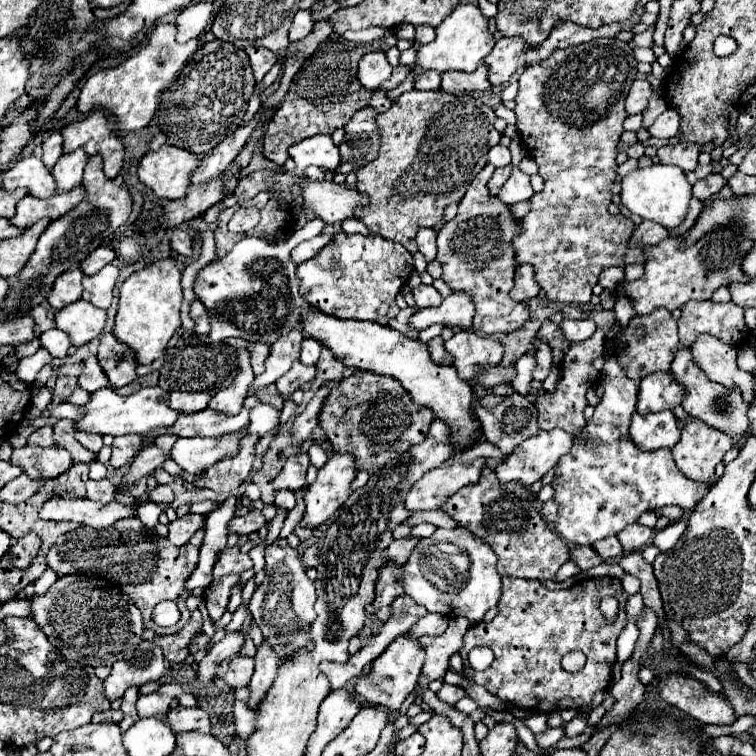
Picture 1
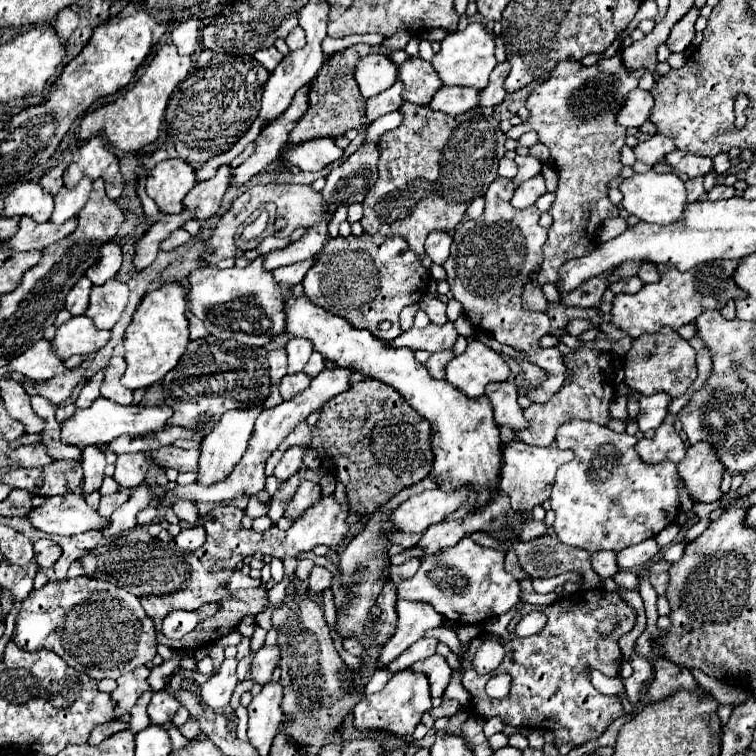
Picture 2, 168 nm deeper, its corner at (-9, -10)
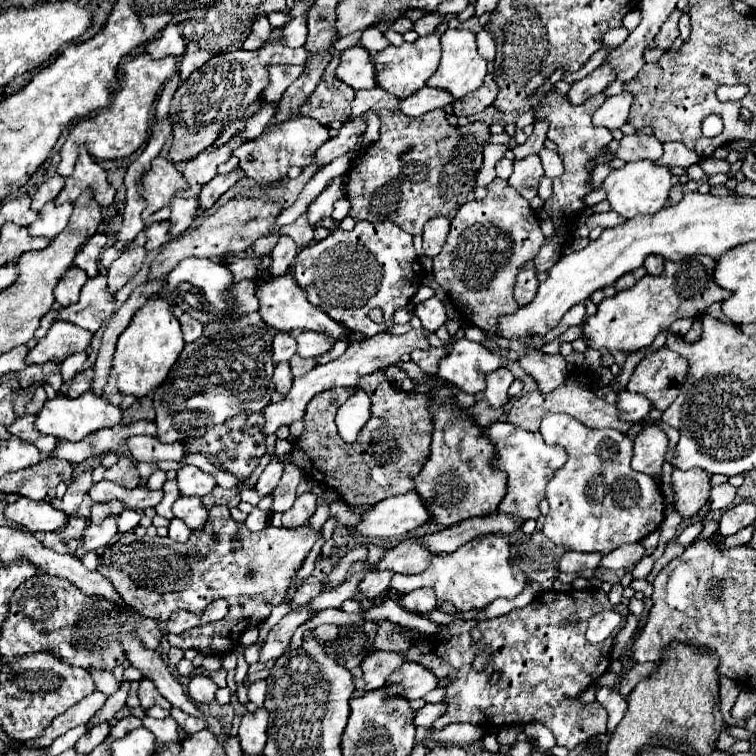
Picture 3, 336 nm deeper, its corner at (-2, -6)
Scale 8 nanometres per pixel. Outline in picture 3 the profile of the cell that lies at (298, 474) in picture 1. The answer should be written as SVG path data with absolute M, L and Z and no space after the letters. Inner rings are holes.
M312 491L298 495L296 503L282 515L282 525L290 527L290 529L304 525L316 511L316 499L318 497Z

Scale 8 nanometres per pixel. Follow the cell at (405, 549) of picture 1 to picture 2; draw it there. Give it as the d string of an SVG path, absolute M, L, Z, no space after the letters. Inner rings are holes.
M415 557L409 559L409 561L403 563L403 565L389 565L389 567L387 567L387 579L393 581L393 583L401 583L401 581L409 579L413 573L417 573L419 565L421 565L421 561L415 559Z

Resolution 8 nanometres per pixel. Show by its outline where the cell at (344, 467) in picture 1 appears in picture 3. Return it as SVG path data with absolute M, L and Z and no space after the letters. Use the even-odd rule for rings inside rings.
M214 505L206 527L194 531L188 543L174 543L170 537L158 535L138 537L130 531L102 551L98 571L114 583L114 589L130 607L136 607L136 611L158 623L166 621L176 607L202 611L212 599L224 597L230 603L224 619L166 637L170 645L180 649L222 655L240 645L240 633L246 627L262 623L272 607L286 599L286 589L300 569L300 561L322 537L322 531L312 529L310 523L296 529L268 525L258 533L250 533L244 523L236 523L230 517L226 505Z

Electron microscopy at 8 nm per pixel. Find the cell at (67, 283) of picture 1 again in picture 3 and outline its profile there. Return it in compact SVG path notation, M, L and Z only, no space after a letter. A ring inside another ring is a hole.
M70 267L66 271L66 275L58 281L58 285L54 289L54 297L60 303L60 307L68 307L68 305L74 305L78 301L80 289L86 283L86 279L88 279L86 273L78 267Z

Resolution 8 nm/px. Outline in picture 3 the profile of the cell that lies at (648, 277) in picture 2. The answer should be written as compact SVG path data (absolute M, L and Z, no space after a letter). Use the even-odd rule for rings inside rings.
M650 255L650 257L646 257L644 267L646 267L646 271L648 271L650 275L660 275L662 269L664 269L664 259L658 257L658 255Z

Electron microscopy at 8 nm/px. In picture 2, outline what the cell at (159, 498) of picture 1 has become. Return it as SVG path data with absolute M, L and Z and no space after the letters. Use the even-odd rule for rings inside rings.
M177 501L173 505L173 511L183 521L189 521L189 523L197 523L199 521L199 511L197 511L193 501Z

